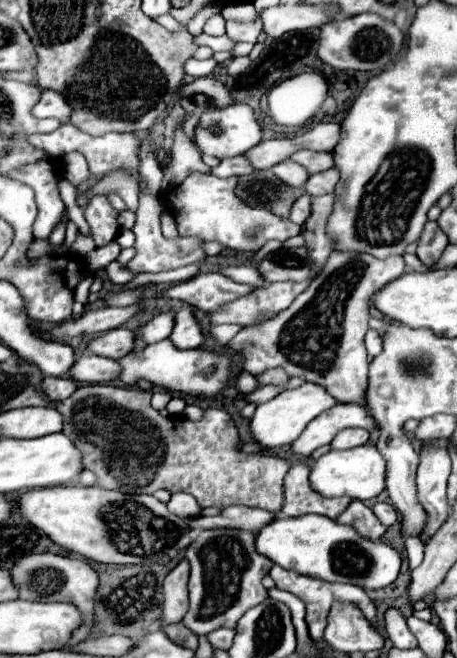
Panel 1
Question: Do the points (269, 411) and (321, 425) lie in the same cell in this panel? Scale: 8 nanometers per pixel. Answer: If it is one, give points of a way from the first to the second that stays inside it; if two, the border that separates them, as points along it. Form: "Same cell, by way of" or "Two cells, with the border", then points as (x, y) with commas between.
Two cells, with the border (291, 447), (294, 440), (298, 439), (304, 428), (316, 416), (333, 408), (337, 402)

